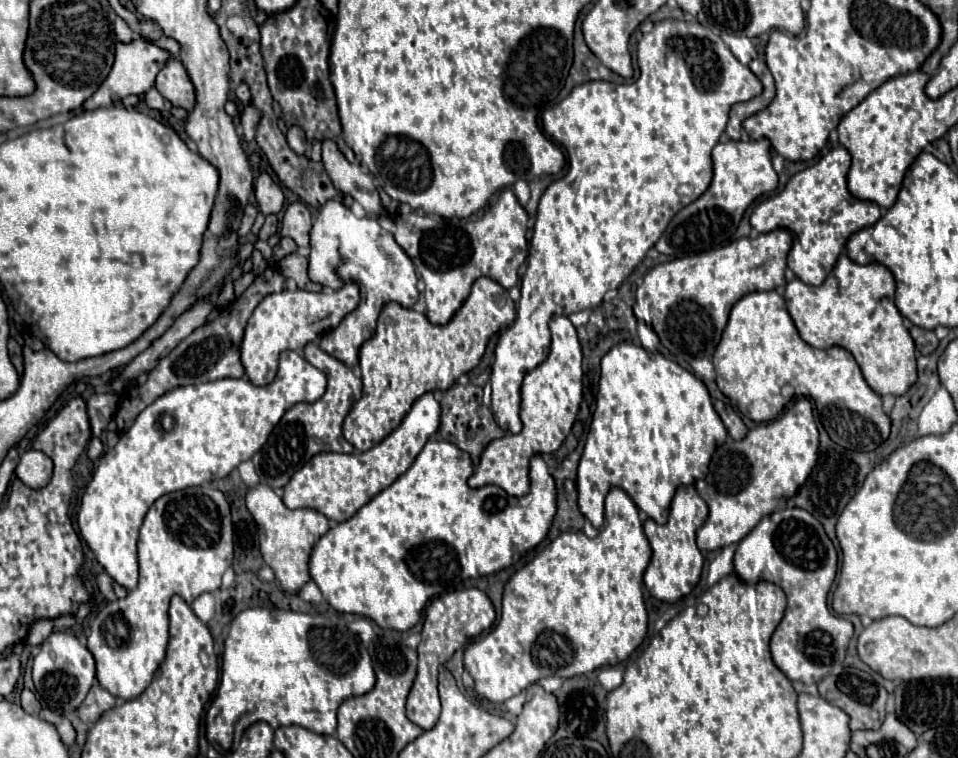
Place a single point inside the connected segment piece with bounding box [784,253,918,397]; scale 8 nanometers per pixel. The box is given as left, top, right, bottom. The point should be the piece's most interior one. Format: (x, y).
(854, 308)

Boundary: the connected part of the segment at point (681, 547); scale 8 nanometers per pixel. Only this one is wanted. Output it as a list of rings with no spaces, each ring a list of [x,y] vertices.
[[[682,485],[678,487],[672,499],[672,511],[668,521],[664,525],[658,525],[656,521],[648,519],[644,523],[644,533],[652,547],[652,561],[644,573],[644,585],[652,597],[666,603],[676,603],[678,599],[692,593],[704,565],[702,553],[696,547],[696,531],[702,527],[706,519],[708,519],[706,501],[698,495],[694,485]]]

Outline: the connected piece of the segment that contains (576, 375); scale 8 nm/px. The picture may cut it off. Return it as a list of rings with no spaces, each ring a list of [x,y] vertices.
[[[558,315],[550,321],[552,333],[552,349],[548,359],[532,369],[522,383],[522,405],[520,417],[524,429],[518,435],[504,435],[502,439],[494,439],[486,451],[482,453],[480,465],[474,475],[468,479],[472,489],[484,485],[498,485],[512,497],[524,497],[530,493],[528,479],[528,463],[534,455],[554,453],[560,449],[564,439],[568,437],[580,403],[582,403],[582,347],[576,335],[574,325],[566,315]]]

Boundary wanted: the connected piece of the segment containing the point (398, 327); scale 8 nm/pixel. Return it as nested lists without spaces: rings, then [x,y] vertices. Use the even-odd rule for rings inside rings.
[[[488,277],[474,281],[470,297],[446,325],[432,325],[426,315],[388,303],[380,313],[374,337],[360,349],[364,389],[362,399],[344,419],[342,433],[346,441],[358,451],[376,447],[402,423],[418,397],[434,391],[448,391],[460,375],[478,367],[490,337],[504,331],[514,321],[514,315],[516,307],[508,291]]]

